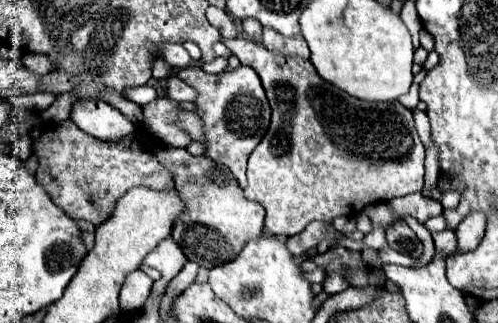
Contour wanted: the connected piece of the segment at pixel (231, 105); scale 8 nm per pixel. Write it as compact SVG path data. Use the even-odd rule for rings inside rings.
M189 65L185 69L179 69L177 77L199 93L195 105L197 105L197 115L205 123L205 133L207 133L205 155L229 167L235 179L239 181L239 185L245 187L247 157L267 133L269 119L271 119L271 109L269 109L263 85L259 81L259 75L251 67L239 67L229 73L207 75L199 65Z

